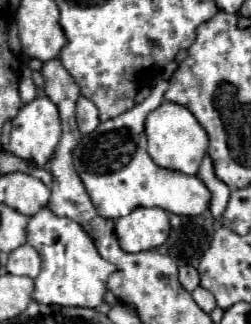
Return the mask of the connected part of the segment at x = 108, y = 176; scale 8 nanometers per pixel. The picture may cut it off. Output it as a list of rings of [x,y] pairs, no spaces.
[[[156,76],[147,100],[115,118],[101,122],[97,130],[83,136],[73,150],[75,170],[85,184],[99,216],[117,220],[121,216],[127,216],[137,206],[157,206],[179,216],[197,216],[209,206],[211,194],[197,176],[159,168],[147,154],[145,118],[163,102],[163,94],[168,87],[168,80]]]

